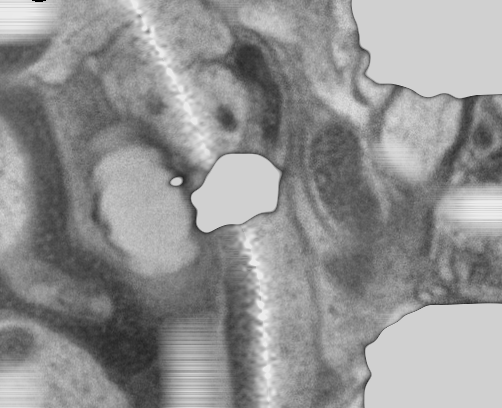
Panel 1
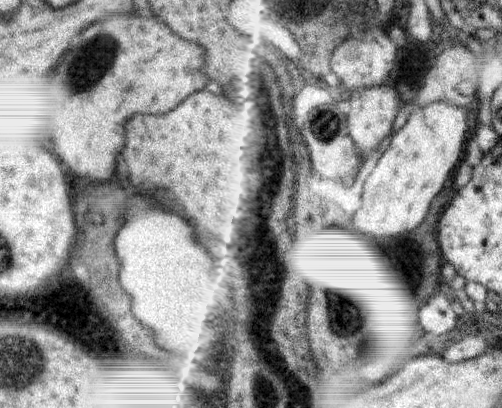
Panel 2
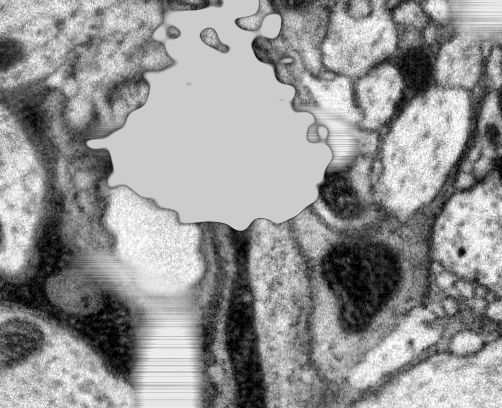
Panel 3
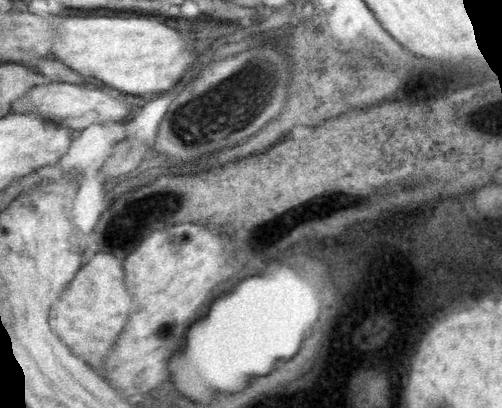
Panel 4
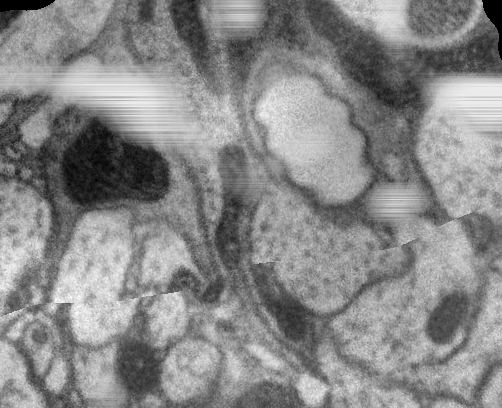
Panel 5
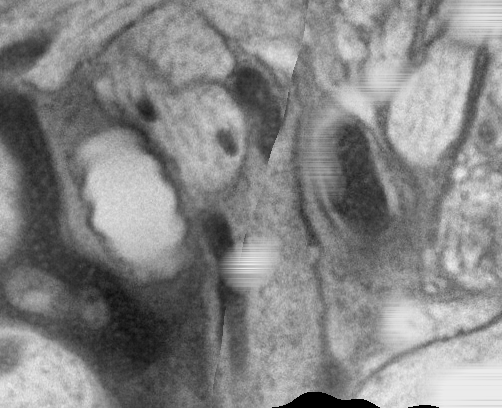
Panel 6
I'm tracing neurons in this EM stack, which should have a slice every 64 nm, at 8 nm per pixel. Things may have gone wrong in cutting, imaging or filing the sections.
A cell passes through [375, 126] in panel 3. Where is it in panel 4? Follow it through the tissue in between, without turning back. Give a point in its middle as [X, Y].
[76, 107]

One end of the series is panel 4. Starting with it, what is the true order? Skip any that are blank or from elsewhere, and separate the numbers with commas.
4, 6, 1, 3, 5, 2

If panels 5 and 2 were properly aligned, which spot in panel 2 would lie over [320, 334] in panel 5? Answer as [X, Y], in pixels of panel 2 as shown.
[226, 70]

